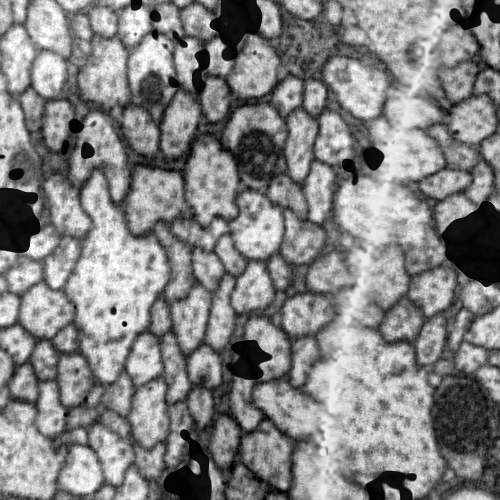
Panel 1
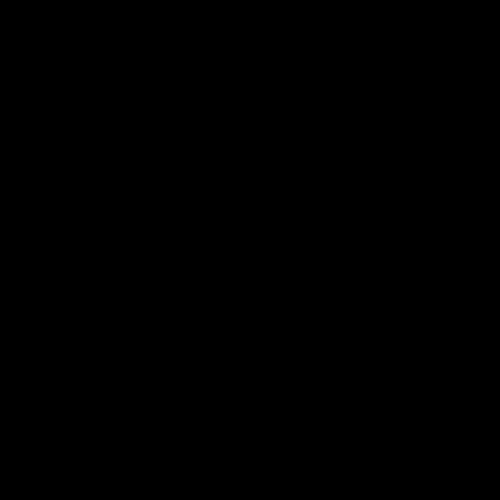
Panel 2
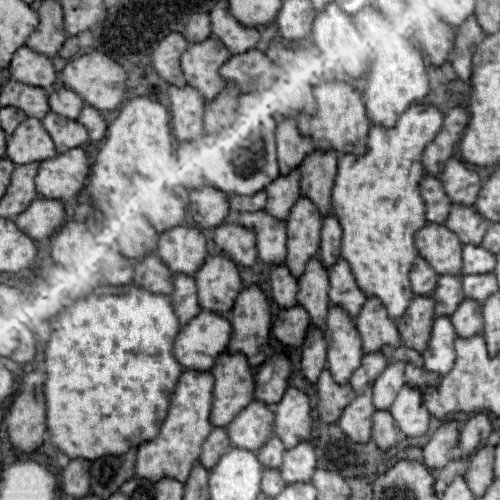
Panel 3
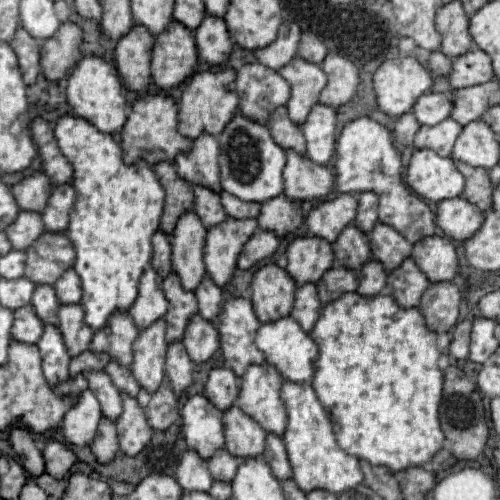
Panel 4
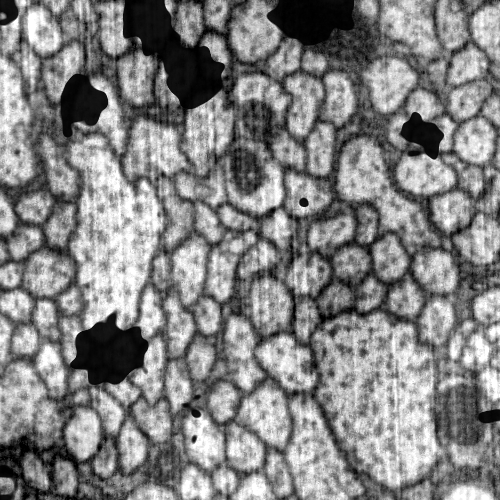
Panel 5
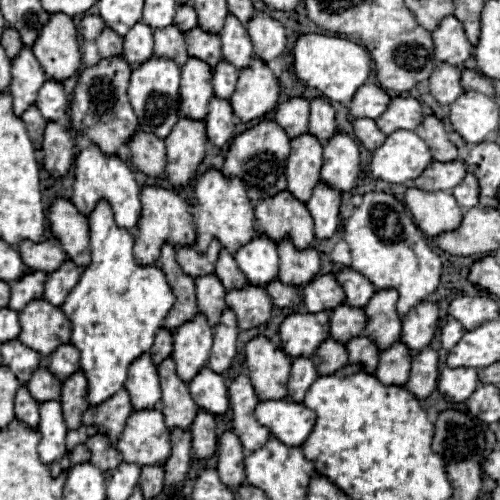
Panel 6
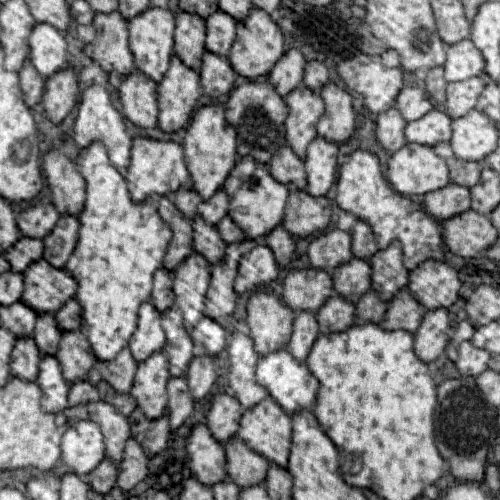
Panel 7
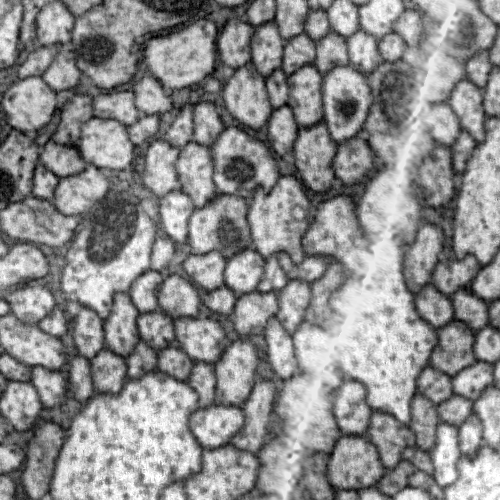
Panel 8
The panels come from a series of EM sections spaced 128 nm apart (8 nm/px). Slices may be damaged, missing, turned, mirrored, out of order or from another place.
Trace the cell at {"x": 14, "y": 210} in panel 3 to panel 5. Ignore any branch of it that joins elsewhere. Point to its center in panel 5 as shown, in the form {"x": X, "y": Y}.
{"x": 472, "y": 180}

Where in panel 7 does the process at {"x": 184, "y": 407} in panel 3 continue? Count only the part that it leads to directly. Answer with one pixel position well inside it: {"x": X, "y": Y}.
{"x": 321, "y": 499}

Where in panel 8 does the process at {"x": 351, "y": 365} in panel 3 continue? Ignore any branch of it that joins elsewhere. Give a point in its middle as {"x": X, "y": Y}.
{"x": 354, "y": 464}

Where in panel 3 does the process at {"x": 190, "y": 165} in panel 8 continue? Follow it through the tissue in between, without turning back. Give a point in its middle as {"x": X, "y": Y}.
{"x": 200, "y": 65}

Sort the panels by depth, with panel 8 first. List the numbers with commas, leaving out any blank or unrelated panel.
8, 6, 1, 7, 5, 4, 3

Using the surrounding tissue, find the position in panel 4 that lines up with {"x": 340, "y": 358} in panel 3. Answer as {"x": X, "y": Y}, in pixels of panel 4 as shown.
{"x": 151, "y": 352}

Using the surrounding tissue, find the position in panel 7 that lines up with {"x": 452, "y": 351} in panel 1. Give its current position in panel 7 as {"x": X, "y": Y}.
{"x": 450, "y": 361}

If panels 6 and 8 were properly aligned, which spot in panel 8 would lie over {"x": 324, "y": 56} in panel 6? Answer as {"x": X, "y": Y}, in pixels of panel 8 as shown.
{"x": 178, "y": 47}

